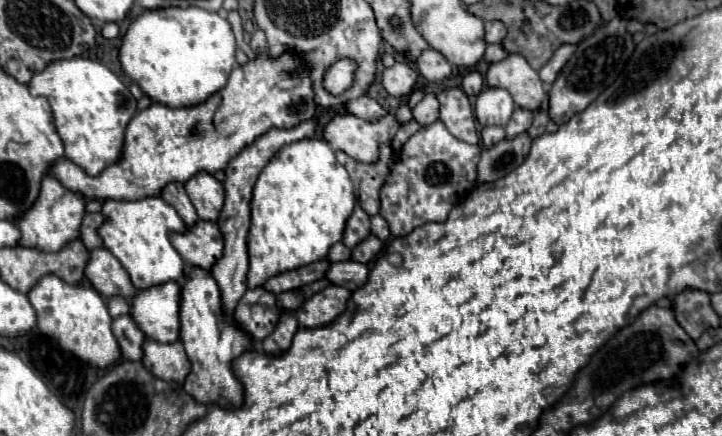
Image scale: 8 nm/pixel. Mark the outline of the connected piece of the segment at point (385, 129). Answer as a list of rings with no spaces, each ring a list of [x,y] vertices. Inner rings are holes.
[[[337,115],[325,127],[327,143],[337,151],[345,151],[349,157],[361,163],[377,163],[379,145],[391,143],[399,129],[399,123],[393,115],[371,123],[355,115]]]

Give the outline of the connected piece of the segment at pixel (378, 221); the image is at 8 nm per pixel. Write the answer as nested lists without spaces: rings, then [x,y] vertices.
[[[381,215],[371,217],[371,233],[373,233],[373,235],[377,235],[379,239],[383,239],[383,241],[389,241],[389,239],[391,239],[389,223],[387,223]]]

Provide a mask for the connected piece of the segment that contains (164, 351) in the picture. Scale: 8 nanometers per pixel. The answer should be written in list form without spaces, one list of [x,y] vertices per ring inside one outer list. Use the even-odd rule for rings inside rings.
[[[147,339],[143,349],[145,349],[143,365],[159,379],[183,383],[185,377],[189,375],[191,363],[187,359],[187,353],[181,341],[165,345],[165,343]]]

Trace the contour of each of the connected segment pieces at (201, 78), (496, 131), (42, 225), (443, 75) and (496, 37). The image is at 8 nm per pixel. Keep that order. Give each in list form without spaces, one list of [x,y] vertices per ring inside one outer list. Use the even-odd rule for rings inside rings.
[[[167,7],[143,11],[127,29],[119,61],[123,71],[157,103],[193,107],[225,87],[235,67],[235,35],[227,19],[201,7]]]
[[[483,127],[481,131],[481,141],[483,141],[483,147],[493,147],[495,143],[503,141],[505,139],[505,129],[503,127]]]
[[[43,177],[41,183],[41,193],[39,199],[35,201],[35,207],[31,207],[31,211],[27,211],[27,215],[23,215],[15,225],[21,231],[21,243],[25,247],[33,247],[45,253],[55,253],[61,251],[67,243],[79,239],[79,231],[81,231],[81,221],[85,215],[85,199],[69,189],[65,189],[55,177]]]
[[[435,49],[423,51],[423,55],[417,59],[417,67],[427,81],[443,81],[451,75],[451,63]]]
[[[485,21],[485,39],[487,43],[501,43],[507,35],[507,27],[501,21]]]

